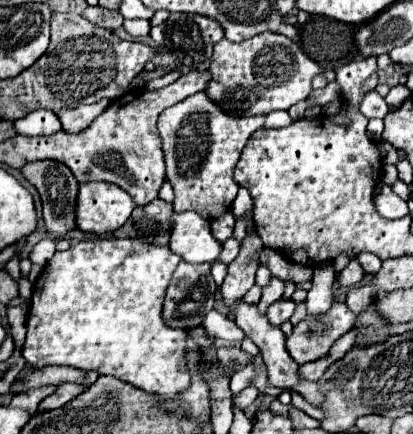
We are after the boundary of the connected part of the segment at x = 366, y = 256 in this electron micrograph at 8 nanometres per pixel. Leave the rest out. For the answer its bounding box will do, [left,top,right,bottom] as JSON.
[356,251,382,273]

